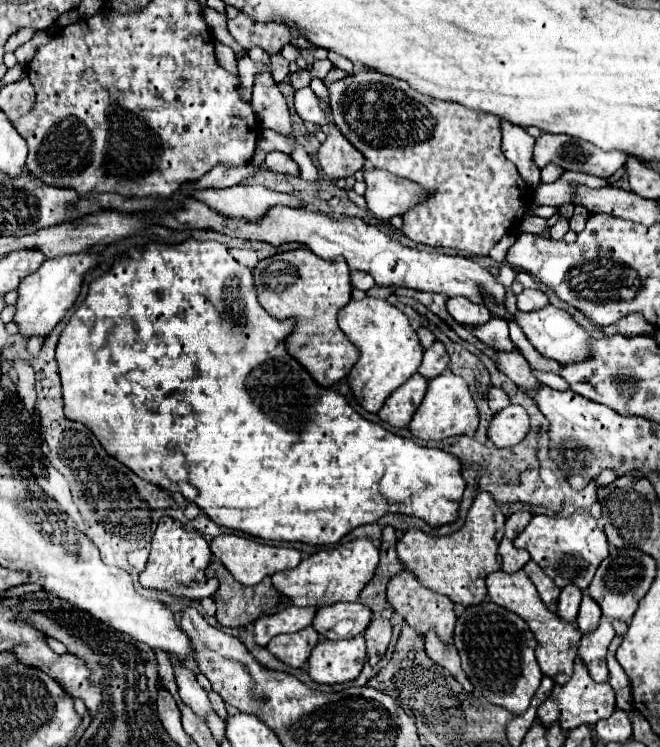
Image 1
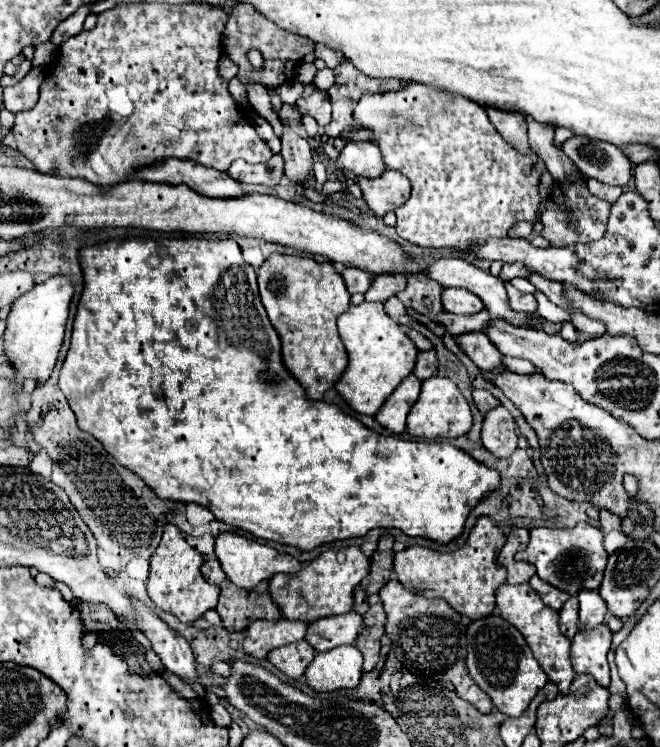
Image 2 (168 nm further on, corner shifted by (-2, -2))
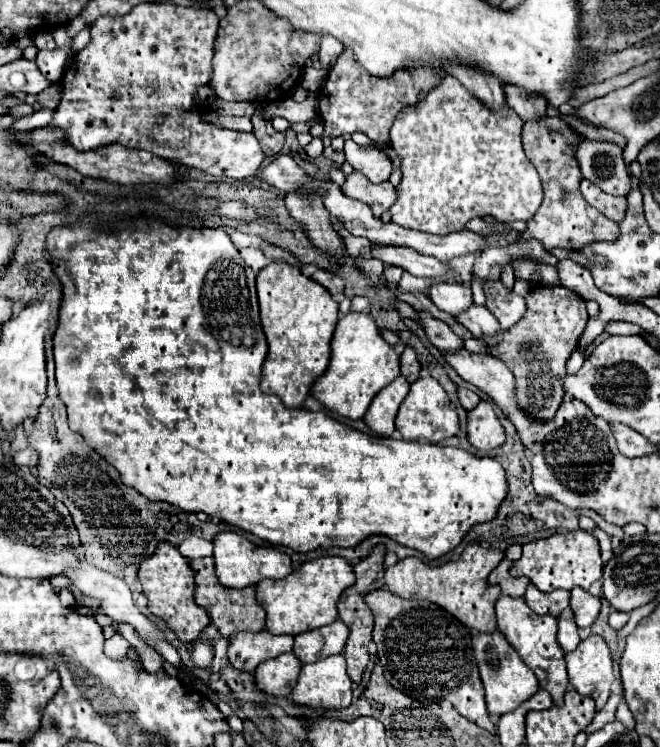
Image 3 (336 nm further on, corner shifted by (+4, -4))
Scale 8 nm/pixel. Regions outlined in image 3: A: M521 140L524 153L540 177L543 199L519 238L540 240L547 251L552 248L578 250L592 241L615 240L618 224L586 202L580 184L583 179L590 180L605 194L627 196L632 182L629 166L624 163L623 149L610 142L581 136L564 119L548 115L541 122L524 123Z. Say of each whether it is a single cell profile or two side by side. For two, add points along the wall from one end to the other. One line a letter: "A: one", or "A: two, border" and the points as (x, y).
A: two, border (579, 135), (576, 141), (574, 156), (583, 178)

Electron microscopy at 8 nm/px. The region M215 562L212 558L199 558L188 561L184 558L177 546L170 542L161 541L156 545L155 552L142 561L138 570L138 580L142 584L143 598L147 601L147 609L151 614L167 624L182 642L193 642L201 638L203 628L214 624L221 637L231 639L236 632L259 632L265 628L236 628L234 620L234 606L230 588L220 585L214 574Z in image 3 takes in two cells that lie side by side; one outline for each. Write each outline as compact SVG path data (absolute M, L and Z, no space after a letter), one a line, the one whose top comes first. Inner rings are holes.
M167 541L158 542L155 552L140 564L137 576L151 614L161 618L182 642L193 642L201 638L203 628L211 623L211 619L208 612L196 604L195 575L190 561L180 554L177 546Z
M199 558L190 561L190 567L195 575L195 601L201 608L208 612L211 624L218 628L221 637L231 639L236 632L259 632L265 628L236 628L234 620L230 618L230 614L234 616L234 610L238 606L234 606L236 602L232 600L232 592L230 588L220 585L220 581L214 574L215 562L212 558Z

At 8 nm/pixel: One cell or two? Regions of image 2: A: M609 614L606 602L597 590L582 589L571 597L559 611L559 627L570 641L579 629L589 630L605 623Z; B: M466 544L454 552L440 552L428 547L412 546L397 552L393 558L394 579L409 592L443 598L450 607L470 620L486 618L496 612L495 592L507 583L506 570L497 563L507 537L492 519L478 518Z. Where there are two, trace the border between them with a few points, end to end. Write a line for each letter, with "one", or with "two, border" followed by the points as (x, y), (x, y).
A: two, border (577, 595), (578, 612), (579, 628)
B: one

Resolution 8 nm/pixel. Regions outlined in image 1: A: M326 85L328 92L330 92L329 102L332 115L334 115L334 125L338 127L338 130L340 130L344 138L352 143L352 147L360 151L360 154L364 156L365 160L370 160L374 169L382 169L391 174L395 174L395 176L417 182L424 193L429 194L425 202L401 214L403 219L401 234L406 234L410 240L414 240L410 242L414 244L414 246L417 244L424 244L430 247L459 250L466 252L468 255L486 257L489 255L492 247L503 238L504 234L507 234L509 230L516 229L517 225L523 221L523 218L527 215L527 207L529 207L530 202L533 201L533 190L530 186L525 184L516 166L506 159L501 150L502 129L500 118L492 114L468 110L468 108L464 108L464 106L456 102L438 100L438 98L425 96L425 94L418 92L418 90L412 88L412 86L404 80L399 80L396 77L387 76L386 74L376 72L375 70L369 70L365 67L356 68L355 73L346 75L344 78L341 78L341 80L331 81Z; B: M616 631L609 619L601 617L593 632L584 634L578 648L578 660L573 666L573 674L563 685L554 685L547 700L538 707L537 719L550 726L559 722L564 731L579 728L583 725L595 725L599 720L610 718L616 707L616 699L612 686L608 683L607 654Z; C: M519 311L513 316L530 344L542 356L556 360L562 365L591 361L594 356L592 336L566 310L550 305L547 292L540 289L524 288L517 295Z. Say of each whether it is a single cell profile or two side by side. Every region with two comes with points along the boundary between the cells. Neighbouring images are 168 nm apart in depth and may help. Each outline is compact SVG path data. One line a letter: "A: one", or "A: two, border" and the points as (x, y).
A: one
B: two, border (578, 660), (585, 665), (589, 674), (596, 681), (607, 681)
C: two, border (549, 305), (532, 311), (519, 311)

